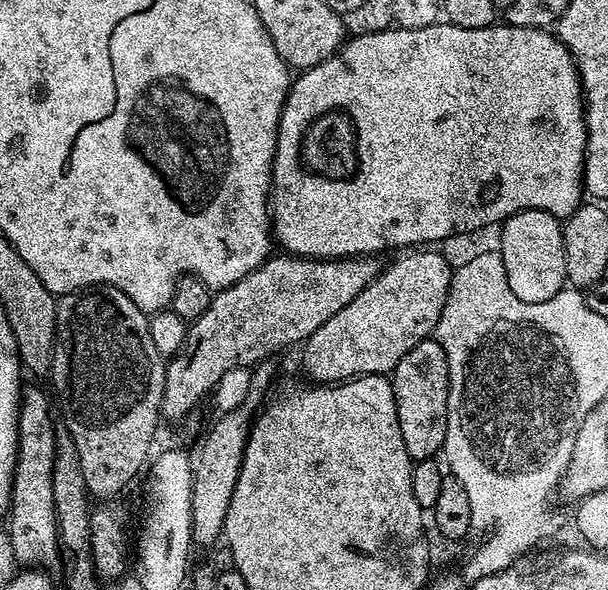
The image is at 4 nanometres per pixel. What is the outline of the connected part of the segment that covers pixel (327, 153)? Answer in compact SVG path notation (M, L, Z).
M440 21L425 29L405 29L392 26L385 31L363 31L356 39L348 38L343 46L325 61L315 67L306 68L294 76L287 92L287 100L281 113L279 132L277 133L277 149L273 157L271 170L271 203L273 204L273 235L284 252L298 255L305 259L345 259L360 255L378 256L378 251L386 247L403 247L399 249L415 249L420 245L439 245L442 239L447 239L456 231L463 235L466 231L479 231L482 227L502 224L511 215L516 215L524 209L528 211L544 211L556 217L566 217L579 206L585 195L585 160L587 157L587 116L583 97L583 80L575 67L575 59L569 49L550 30L541 27L508 27L496 25L485 29L461 29L457 25Z

